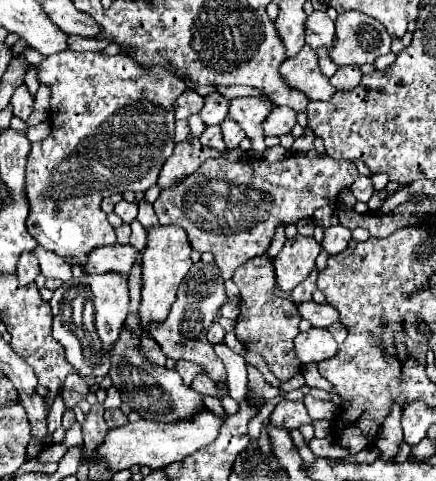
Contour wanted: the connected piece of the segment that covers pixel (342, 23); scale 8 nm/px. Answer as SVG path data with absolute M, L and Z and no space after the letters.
M344 13L336 19L338 43L330 57L338 67L372 65L378 47L384 45L390 51L390 33L372 17L362 13Z

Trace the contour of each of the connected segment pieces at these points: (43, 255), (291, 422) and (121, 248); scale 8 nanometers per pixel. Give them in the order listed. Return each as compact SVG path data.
M40 245L34 249L34 255L40 263L40 269L42 269L42 275L46 279L60 279L60 281L70 281L72 279L72 267L66 263L64 257L56 255L56 253L50 253L46 249L42 249Z
M282 399L276 409L274 409L274 421L282 421L282 425L286 425L288 429L296 429L300 423L310 423L310 417L306 413L306 407L302 401L290 401L290 399Z
M114 243L106 247L96 247L86 255L86 263L80 263L76 257L68 257L70 265L80 265L80 269L86 275L96 273L108 273L108 271L120 271L122 275L128 275L130 267L140 261L140 251L136 251L132 245L120 245Z

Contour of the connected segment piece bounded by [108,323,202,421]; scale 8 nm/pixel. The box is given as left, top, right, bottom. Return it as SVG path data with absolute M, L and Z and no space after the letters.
M124 323L120 329L118 341L110 349L110 373L108 377L112 379L114 387L120 391L122 403L126 403L132 411L140 413L144 419L150 421L180 421L182 417L192 417L194 409L202 405L200 393L192 391L186 387L178 375L176 369L168 367L158 367L150 363L140 347L140 337L136 337L130 327Z

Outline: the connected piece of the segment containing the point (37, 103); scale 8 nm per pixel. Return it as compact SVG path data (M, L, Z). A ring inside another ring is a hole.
M40 85L38 93L34 95L34 108L32 115L28 117L26 125L32 127L32 125L38 125L42 121L46 121L50 113L50 87L48 85Z

